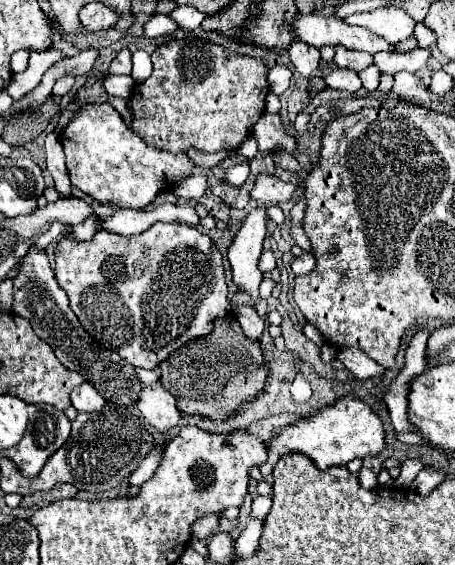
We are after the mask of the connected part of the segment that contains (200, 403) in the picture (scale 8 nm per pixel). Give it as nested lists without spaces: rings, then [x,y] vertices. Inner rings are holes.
[[[227,315],[225,319],[215,321],[213,333],[201,339],[193,339],[185,343],[185,347],[179,347],[169,355],[169,383],[173,383],[173,391],[181,391],[181,399],[177,399],[177,409],[181,413],[189,411],[189,415],[235,415],[245,403],[253,401],[265,387],[269,375],[269,367],[263,359],[261,347],[257,341],[251,341],[239,321],[233,315]]]

